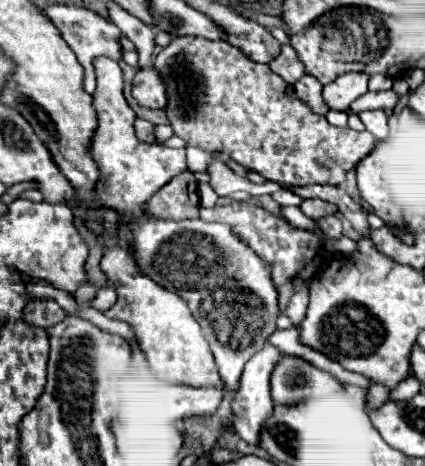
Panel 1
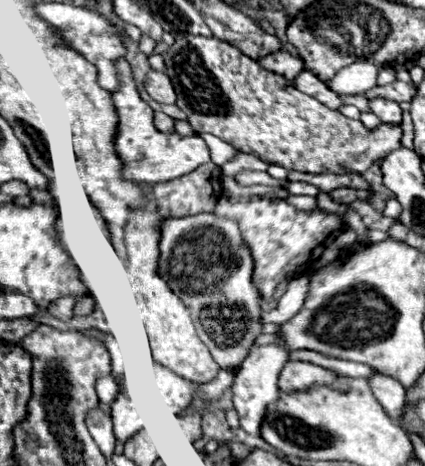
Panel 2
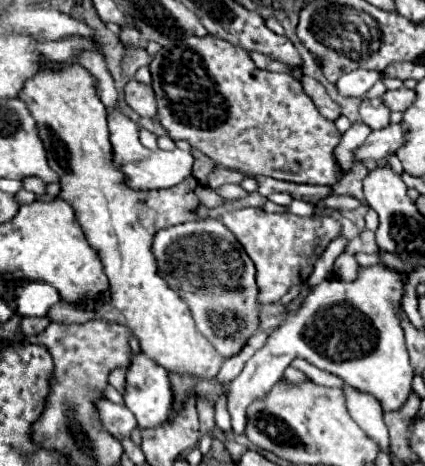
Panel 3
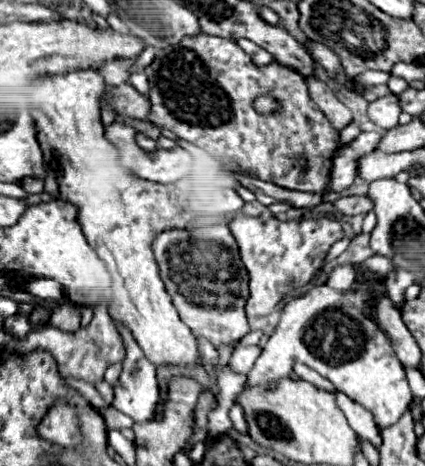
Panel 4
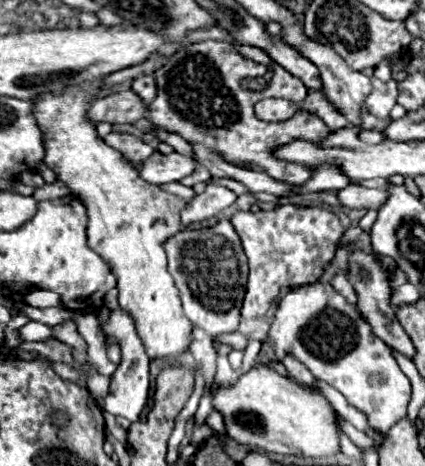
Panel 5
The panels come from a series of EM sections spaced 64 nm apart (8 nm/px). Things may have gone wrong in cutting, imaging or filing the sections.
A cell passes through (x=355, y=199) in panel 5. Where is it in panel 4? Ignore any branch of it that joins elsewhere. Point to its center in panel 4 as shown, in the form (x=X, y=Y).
(x=353, y=204)

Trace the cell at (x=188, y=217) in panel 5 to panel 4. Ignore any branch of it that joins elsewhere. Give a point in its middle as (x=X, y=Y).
(x=225, y=201)

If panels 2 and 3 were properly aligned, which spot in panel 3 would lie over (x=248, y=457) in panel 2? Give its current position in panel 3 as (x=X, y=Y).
(x=240, y=460)

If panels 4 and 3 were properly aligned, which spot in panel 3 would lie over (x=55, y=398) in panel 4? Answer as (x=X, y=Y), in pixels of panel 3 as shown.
(x=55, y=396)

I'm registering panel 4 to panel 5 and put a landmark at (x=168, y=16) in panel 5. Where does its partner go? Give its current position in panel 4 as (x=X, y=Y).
(x=154, y=18)

